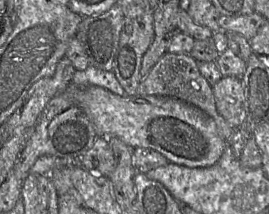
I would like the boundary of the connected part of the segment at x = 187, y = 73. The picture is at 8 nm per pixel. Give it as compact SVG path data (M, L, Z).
M166 52L151 68L148 75L144 77L138 86L138 95L140 96L168 96L187 102L200 110L204 111L214 119L219 135L227 142L235 132L232 127L218 113L212 86L201 75L198 62L190 54Z

